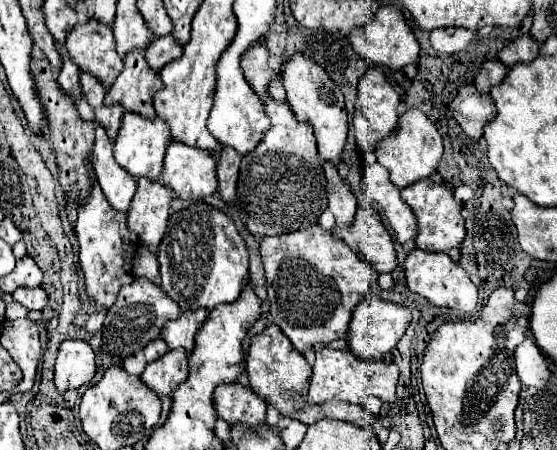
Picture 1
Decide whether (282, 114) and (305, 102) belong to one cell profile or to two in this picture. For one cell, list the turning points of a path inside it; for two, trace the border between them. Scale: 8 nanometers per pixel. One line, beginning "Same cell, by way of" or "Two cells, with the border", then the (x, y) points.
Two cells, with the border (287, 101), (300, 121), (307, 121), (311, 124), (315, 140), (317, 141), (318, 155), (323, 161)

